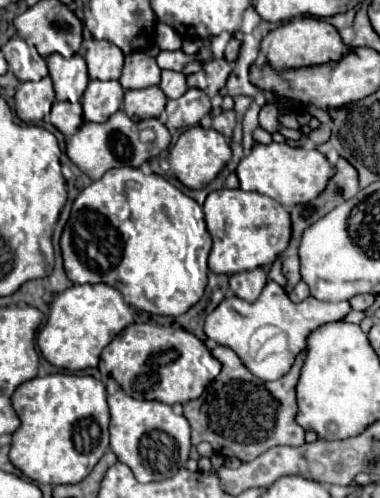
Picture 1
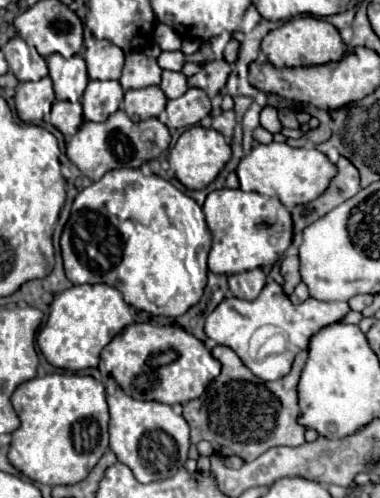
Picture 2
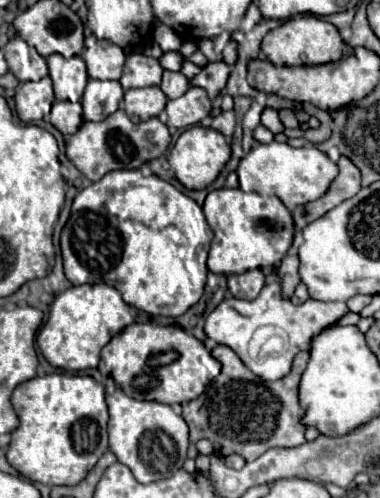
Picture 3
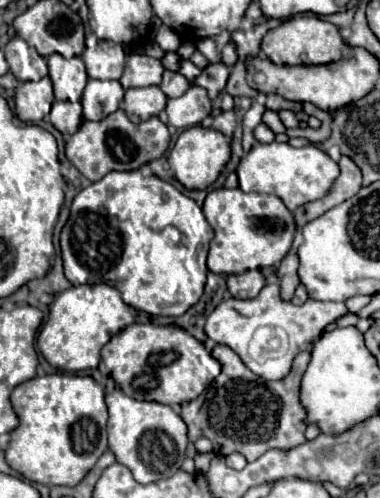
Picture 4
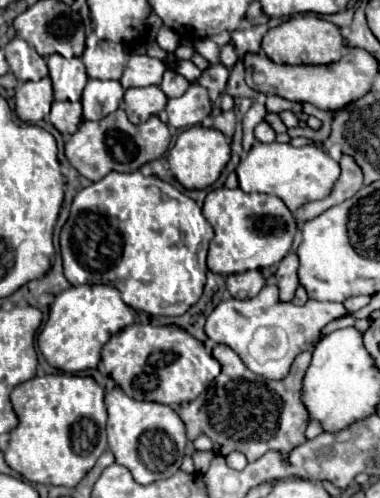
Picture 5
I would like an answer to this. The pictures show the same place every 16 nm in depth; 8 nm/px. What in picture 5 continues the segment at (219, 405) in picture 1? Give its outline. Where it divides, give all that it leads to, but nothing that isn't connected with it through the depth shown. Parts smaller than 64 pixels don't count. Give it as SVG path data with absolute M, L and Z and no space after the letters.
M218 344L212 356L222 364L220 376L192 402L180 406L180 418L186 424L188 440L196 440L200 434L214 442L214 452L228 456L230 452L242 452L250 462L258 460L268 450L290 452L306 442L304 430L308 426L308 412L300 400L302 376L310 364L310 352L300 352L292 364L292 370L282 380L264 380L244 366L240 356Z

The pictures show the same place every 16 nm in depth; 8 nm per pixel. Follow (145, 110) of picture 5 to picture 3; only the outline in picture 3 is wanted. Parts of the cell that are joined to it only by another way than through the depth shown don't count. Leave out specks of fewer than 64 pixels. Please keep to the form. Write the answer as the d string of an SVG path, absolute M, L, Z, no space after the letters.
M158 86L126 90L124 94L124 112L132 122L142 122L152 116L158 116L166 108L168 98Z

